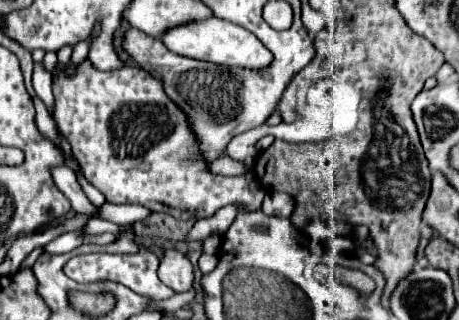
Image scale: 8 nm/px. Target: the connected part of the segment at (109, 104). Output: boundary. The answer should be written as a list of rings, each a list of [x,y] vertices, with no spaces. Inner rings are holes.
[[[83,61],[81,65],[57,65],[57,75],[53,79],[53,95],[55,95],[55,103],[53,103],[53,119],[61,131],[61,135],[69,141],[71,145],[71,151],[75,155],[75,159],[81,163],[81,169],[83,169],[83,175],[87,177],[87,181],[97,187],[105,199],[109,203],[139,203],[151,211],[165,211],[177,219],[205,219],[205,217],[211,217],[215,215],[221,207],[229,205],[229,203],[243,203],[245,205],[245,211],[255,211],[255,209],[261,209],[261,201],[263,201],[263,195],[266,195],[265,188],[261,187],[258,180],[253,173],[248,173],[248,177],[223,177],[223,175],[211,175],[205,171],[205,161],[199,161],[195,159],[195,153],[197,153],[197,145],[195,145],[195,139],[193,139],[193,133],[189,131],[187,127],[187,119],[185,119],[185,113],[171,101],[167,99],[163,87],[161,87],[161,81],[159,79],[153,79],[151,75],[145,75],[143,71],[139,71],[139,67],[133,67],[133,65],[125,65],[121,69],[113,69],[113,71],[97,71],[89,61]],[[69,67],[75,67],[75,73],[69,75]]]

